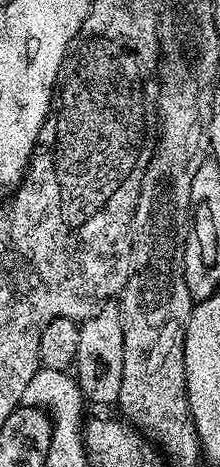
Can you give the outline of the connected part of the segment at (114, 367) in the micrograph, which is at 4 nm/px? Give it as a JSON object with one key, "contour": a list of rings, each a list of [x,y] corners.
{"contour":[[[117,302],[103,303],[94,314],[80,323],[80,349],[76,349],[73,370],[83,396],[94,403],[117,404],[120,377],[124,373],[124,325],[122,309]]]}

